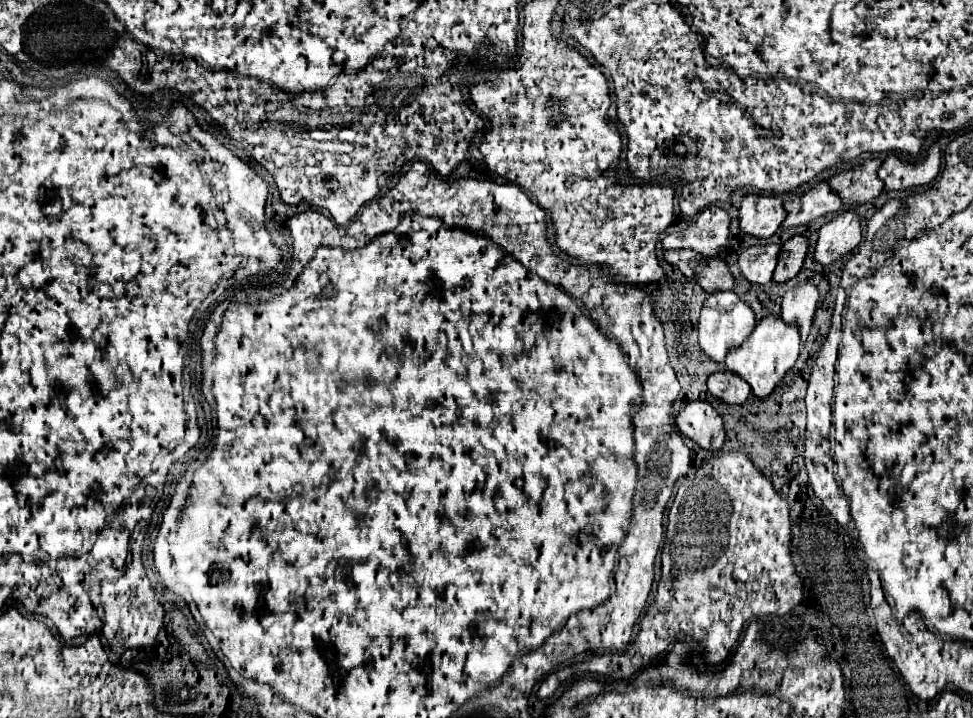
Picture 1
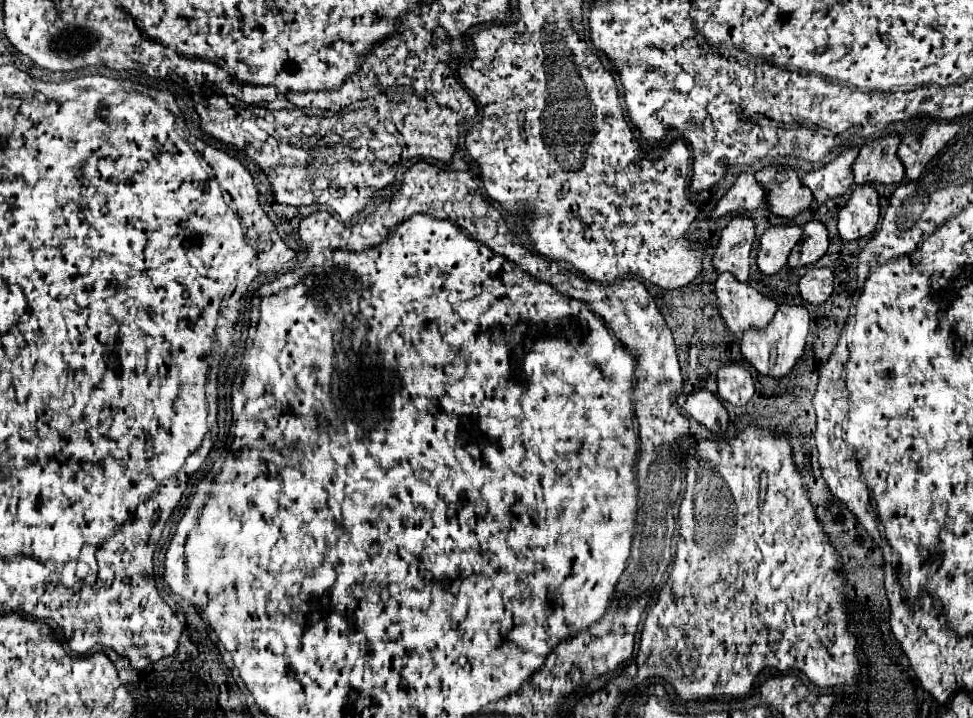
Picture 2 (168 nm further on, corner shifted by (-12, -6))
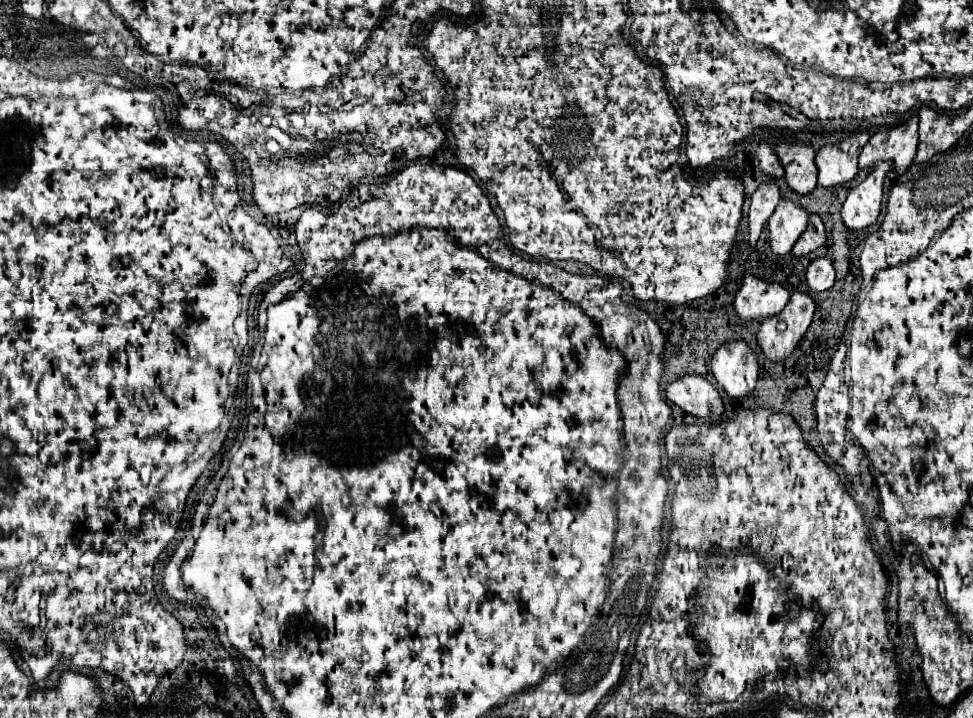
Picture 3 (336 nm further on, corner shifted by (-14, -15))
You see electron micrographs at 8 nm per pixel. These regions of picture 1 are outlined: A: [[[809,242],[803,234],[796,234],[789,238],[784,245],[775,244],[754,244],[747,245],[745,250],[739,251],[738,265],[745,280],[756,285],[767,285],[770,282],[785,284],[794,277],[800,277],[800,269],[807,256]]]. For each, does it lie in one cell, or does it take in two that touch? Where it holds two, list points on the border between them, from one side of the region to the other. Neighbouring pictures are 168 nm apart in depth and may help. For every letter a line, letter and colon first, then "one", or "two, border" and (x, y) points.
A: two, border (781, 246), (773, 269), (773, 281)

